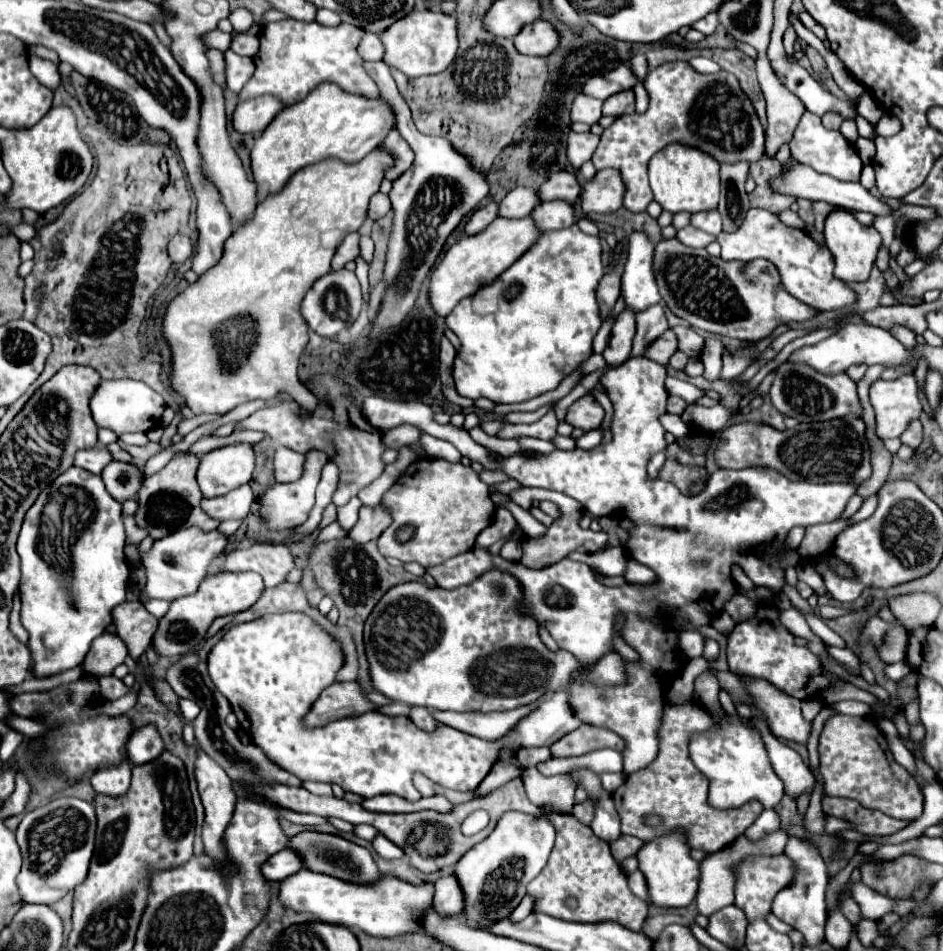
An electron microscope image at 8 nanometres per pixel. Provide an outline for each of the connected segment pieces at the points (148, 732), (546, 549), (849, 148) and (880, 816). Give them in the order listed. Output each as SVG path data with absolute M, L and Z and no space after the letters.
M153 723L143 725L137 731L133 731L129 739L129 759L135 765L147 763L149 759L155 759L163 751L163 747L165 745L163 745L163 739L157 727Z
M531 487L531 489L519 489L519 491L513 491L509 495L517 505L529 510L532 506L532 501L537 500L547 500L553 501L559 505L559 511L561 511L561 517L553 521L553 525L547 529L547 533L541 537L541 539L525 539L523 543L523 559L521 563L527 565L527 567L533 567L533 569L539 569L539 567L547 567L547 565L553 565L559 562L561 559L567 557L567 555L574 551L585 552L585 553L596 553L607 545L608 536L605 532L594 532L591 529L583 529L579 526L579 519L581 519L581 505L559 493L559 491L549 491L549 489L537 489L537 487Z
M809 111L803 113L803 117L793 133L793 139L789 141L789 147L791 147L791 157L795 157L799 163L811 165L819 173L833 175L835 179L841 179L841 181L859 181L863 163L861 163L859 155L855 153L855 147L841 135L841 131L825 129L821 125L821 117L813 115Z
M823 795L821 805L823 805L823 813L849 819L851 823L855 823L857 831L867 833L867 835L881 835L883 837L883 835L897 833L897 831L905 829L907 825L911 825L911 821L893 819L877 809L867 809L859 801L853 801L853 799Z

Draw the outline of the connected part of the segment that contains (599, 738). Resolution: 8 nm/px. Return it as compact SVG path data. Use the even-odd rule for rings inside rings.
M583 725L579 729L567 733L565 737L561 737L557 743L553 743L551 753L553 753L553 757L571 757L571 755L583 755L583 753L603 749L603 747L621 751L625 747L625 743L617 733L613 733L605 727Z

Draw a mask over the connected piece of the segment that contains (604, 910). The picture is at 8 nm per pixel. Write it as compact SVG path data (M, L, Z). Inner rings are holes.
M549 813L547 815L557 831L555 847L551 851L551 857L543 871L527 885L527 893L533 895L535 907L533 913L545 913L561 921L601 921L601 919L615 919L617 923L629 927L631 931L641 931L645 915L647 915L647 903L639 897L635 897L629 887L625 873L621 867L617 867L615 859L611 857L609 845L601 843L601 839L583 823L577 821L577 817L569 813ZM573 897L577 899L577 907L569 909L565 901Z

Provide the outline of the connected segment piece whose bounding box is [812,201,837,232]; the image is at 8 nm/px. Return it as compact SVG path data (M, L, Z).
M812 201L812 209L815 212L814 225L818 231L823 231L827 215L835 208L837 207L823 201Z

